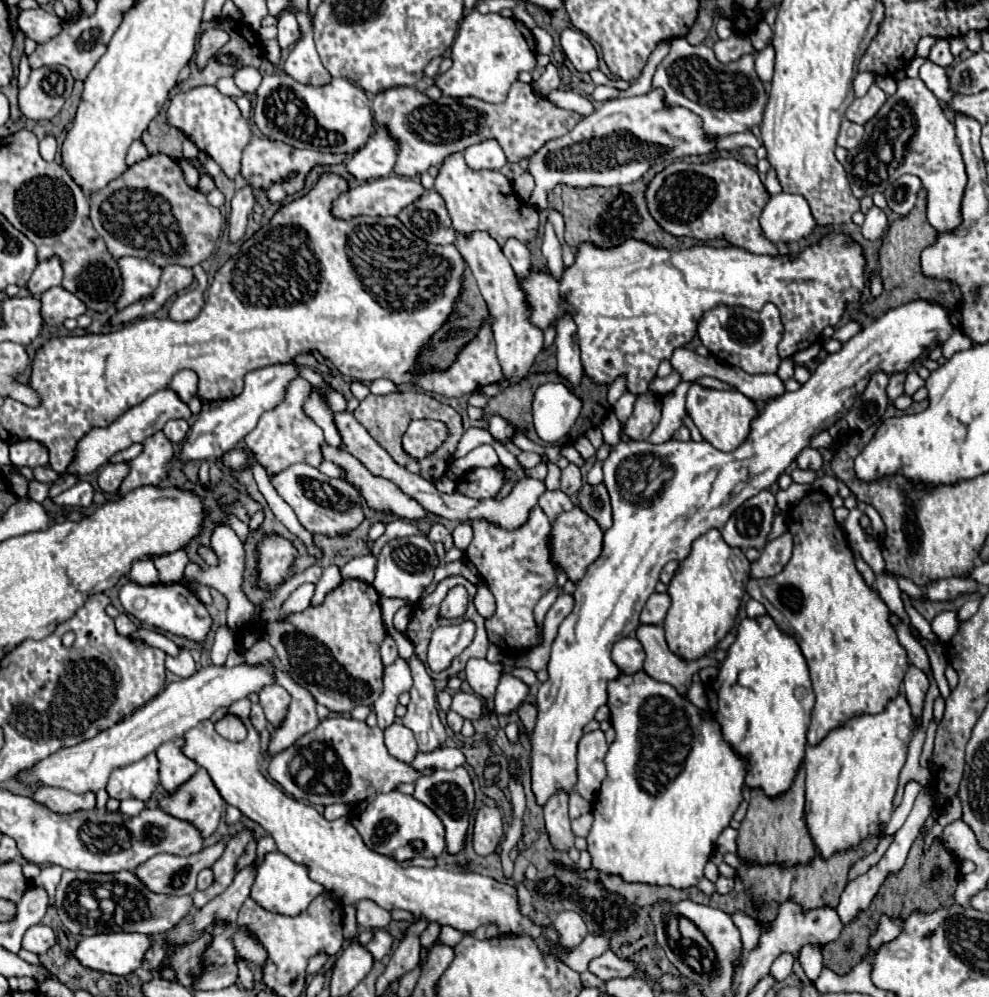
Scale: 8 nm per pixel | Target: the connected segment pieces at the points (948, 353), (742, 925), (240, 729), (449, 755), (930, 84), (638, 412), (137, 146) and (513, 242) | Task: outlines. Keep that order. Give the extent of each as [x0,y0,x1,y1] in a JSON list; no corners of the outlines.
[[942,331,972,359],[732,911,760,951],[214,713,246,741],[412,747,466,769],[920,61,954,101],[624,395,662,439],[126,141,148,165],[502,237,532,277]]

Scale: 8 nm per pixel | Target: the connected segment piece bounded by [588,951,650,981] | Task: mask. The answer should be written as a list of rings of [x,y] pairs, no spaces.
[[[606,951],[604,955],[592,959],[590,965],[588,965],[588,971],[592,971],[594,975],[598,975],[602,981],[614,979],[614,977],[620,977],[620,979],[640,977],[640,979],[650,981],[650,977],[648,977],[646,973],[642,973],[634,961],[630,961],[630,959],[620,959],[620,957],[614,955],[612,951]]]

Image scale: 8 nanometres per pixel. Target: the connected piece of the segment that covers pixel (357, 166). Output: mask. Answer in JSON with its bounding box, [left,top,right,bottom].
[346,129,396,181]

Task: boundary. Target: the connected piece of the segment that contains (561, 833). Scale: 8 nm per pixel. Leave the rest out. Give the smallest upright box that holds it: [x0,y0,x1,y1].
[544,791,574,851]

